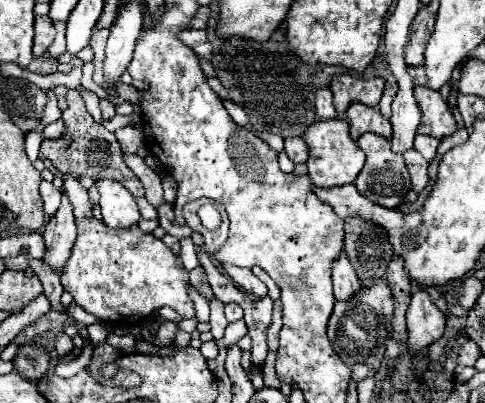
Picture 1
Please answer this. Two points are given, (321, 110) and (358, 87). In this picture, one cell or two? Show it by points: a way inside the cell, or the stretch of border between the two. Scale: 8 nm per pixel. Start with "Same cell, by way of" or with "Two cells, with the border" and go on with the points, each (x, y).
Two cells, with the border (329, 87), (333, 94), (333, 103), (336, 107), (337, 117)

